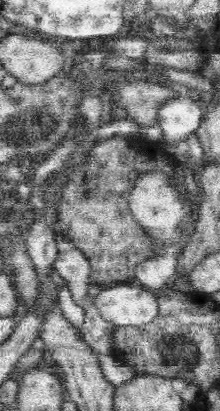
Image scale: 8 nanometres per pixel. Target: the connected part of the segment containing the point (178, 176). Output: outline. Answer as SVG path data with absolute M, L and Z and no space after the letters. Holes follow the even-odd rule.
M113 135L98 142L89 159L67 170L69 181L59 181L63 203L57 207L57 226L60 234L69 238L85 258L92 260L90 283L100 287L115 283L131 283L135 266L163 253L161 244L147 234L147 230L133 219L128 197L137 178L145 172L163 172L170 182L185 193L183 167L161 147L144 138ZM87 201L87 205L83 205Z

